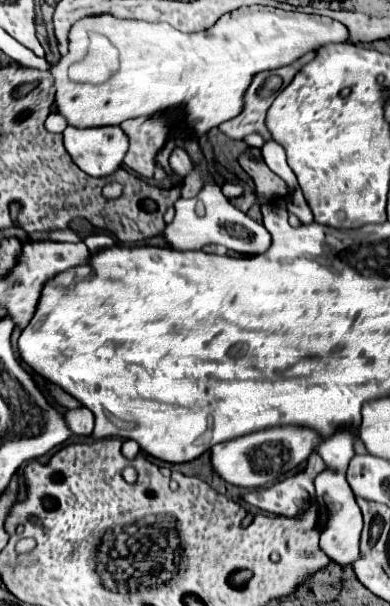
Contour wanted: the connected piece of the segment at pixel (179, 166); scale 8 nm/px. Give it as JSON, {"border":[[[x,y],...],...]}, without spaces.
{"border":[[[177,147],[169,157],[169,167],[173,169],[173,173],[177,177],[185,177],[193,169],[193,161],[191,161],[189,153],[185,153],[185,149]]]}

